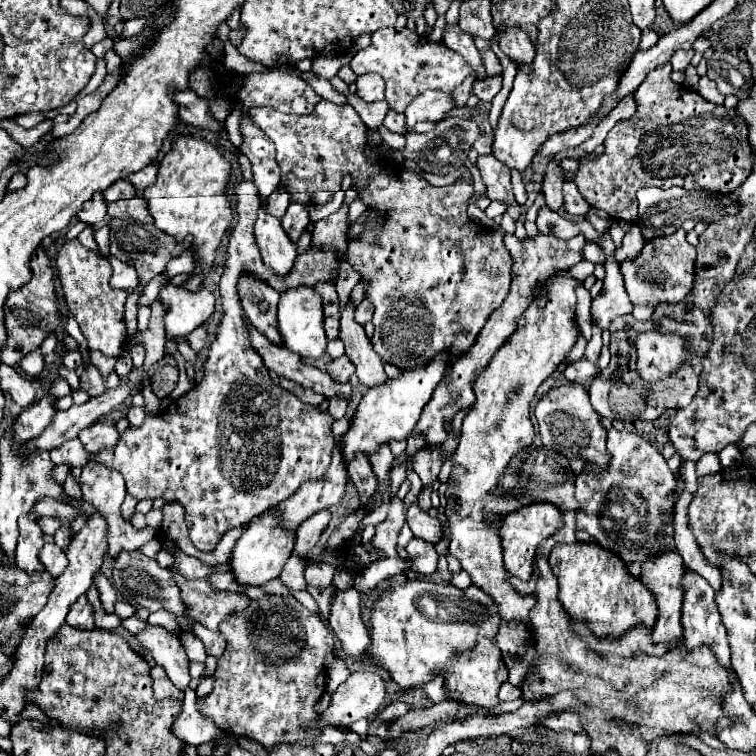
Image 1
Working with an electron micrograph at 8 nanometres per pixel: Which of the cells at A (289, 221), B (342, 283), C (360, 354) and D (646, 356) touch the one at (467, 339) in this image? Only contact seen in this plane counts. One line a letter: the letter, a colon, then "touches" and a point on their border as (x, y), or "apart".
A: touches (299, 203)
B: touches (354, 269)
C: touches (376, 351)
D: apart

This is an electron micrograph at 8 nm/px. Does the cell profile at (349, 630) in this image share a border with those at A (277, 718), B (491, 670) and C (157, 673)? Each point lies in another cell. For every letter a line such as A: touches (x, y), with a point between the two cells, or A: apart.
A: touches (334, 634)
B: apart
C: apart

